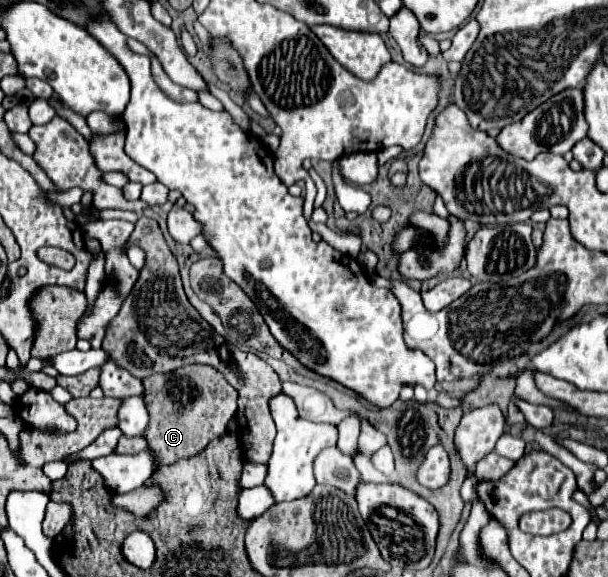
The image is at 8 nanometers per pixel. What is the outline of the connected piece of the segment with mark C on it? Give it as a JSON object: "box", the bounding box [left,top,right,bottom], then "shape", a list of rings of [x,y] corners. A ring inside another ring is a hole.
{"box":[143,364,237,464],"shape":[[[191,364],[169,374],[153,374],[143,380],[145,406],[149,410],[149,426],[145,438],[161,460],[161,464],[173,464],[181,458],[191,458],[207,448],[211,440],[229,434],[229,420],[237,412],[237,390],[225,382],[225,376],[207,364]],[[183,380],[189,382],[189,398],[183,402],[179,394]],[[173,382],[177,388],[171,388]]]}

